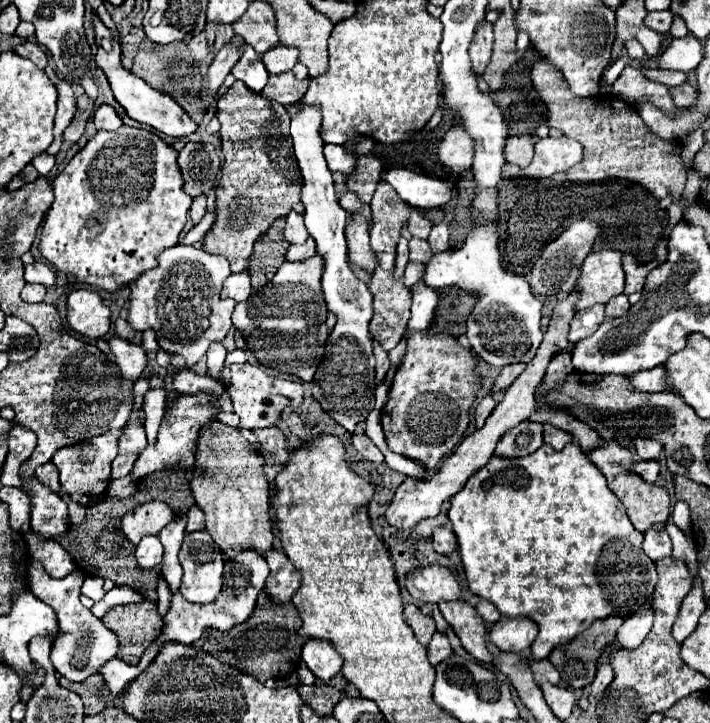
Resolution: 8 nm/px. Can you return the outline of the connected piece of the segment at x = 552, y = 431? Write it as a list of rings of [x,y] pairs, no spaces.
[[[545,424],[543,426],[543,440],[545,440],[545,444],[549,444],[553,450],[559,452],[567,442],[571,442],[571,434],[563,432],[551,424]]]

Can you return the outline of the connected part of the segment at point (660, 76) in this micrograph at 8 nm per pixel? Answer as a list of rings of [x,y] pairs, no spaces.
[[[643,70],[643,74],[649,78],[649,80],[655,80],[655,82],[661,82],[661,84],[667,84],[667,86],[679,86],[683,82],[687,82],[687,74],[685,72],[677,72],[677,70]]]

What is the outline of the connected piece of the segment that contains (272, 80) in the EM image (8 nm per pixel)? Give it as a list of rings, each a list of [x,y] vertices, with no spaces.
[[[283,72],[277,76],[269,76],[269,82],[263,88],[261,96],[287,106],[287,104],[293,104],[295,100],[301,100],[303,94],[307,92],[307,86],[309,86],[307,78],[297,80],[293,72]]]

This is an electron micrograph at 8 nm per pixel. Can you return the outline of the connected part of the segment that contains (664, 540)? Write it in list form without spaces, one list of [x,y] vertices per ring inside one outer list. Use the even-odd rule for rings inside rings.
[[[659,524],[659,526],[651,528],[651,530],[647,530],[641,548],[643,548],[643,552],[645,552],[653,562],[657,562],[657,560],[663,558],[663,556],[671,556],[671,538],[669,538],[665,526]]]

